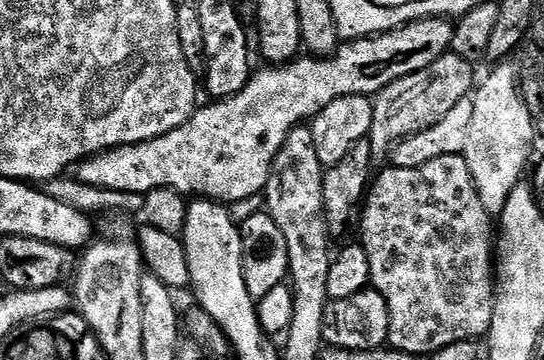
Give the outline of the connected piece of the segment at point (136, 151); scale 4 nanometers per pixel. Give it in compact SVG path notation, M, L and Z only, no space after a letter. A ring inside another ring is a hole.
M422 18L416 22L399 26L395 30L387 30L384 34L373 34L370 38L352 38L344 41L336 49L335 53L330 56L300 56L294 62L284 62L272 65L270 68L263 68L267 70L256 69L252 73L250 80L245 84L245 88L241 88L241 92L237 92L231 98L208 101L208 106L200 105L195 113L192 114L191 119L185 124L173 128L173 132L162 134L153 140L138 142L135 146L118 146L112 150L103 150L100 154L92 156L92 158L83 159L77 167L77 178L80 182L84 182L87 185L92 185L95 188L109 189L113 192L147 195L153 192L154 189L173 189L184 196L194 196L199 200L207 199L220 204L243 202L246 198L253 197L254 194L262 195L267 189L267 181L269 180L269 172L273 168L273 160L277 156L277 152L281 152L281 144L285 144L285 136L289 136L289 132L293 132L295 126L310 123L331 101L335 101L339 97L357 96L358 94L374 96L389 84L393 84L393 80L401 80L401 76L409 76L413 72L421 72L421 68L429 68L429 64L433 64L433 60L437 60L440 56L450 51L454 31L454 25L448 19Z

